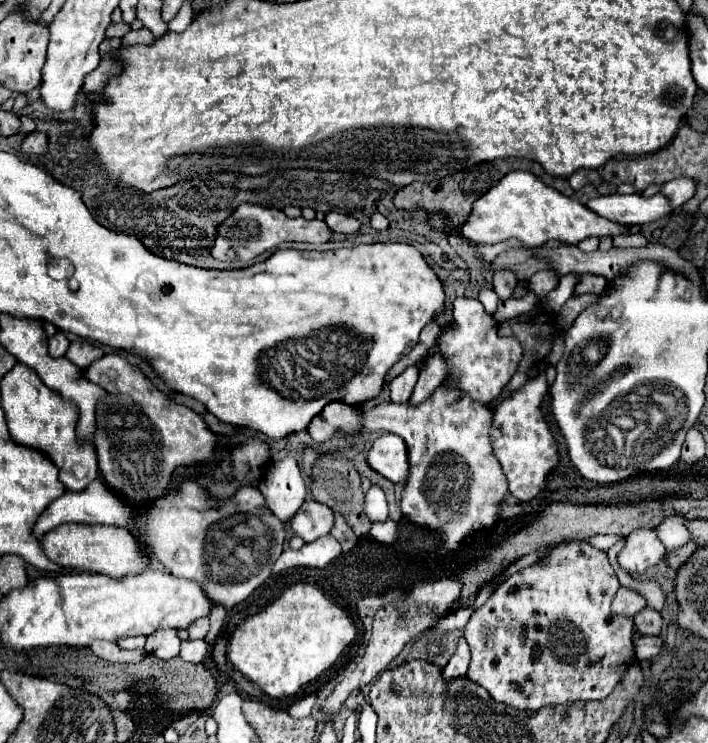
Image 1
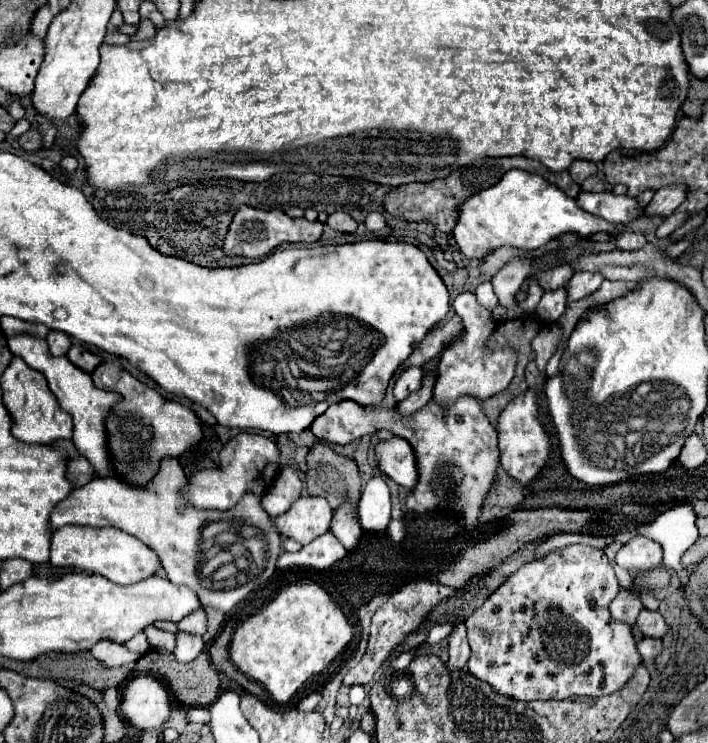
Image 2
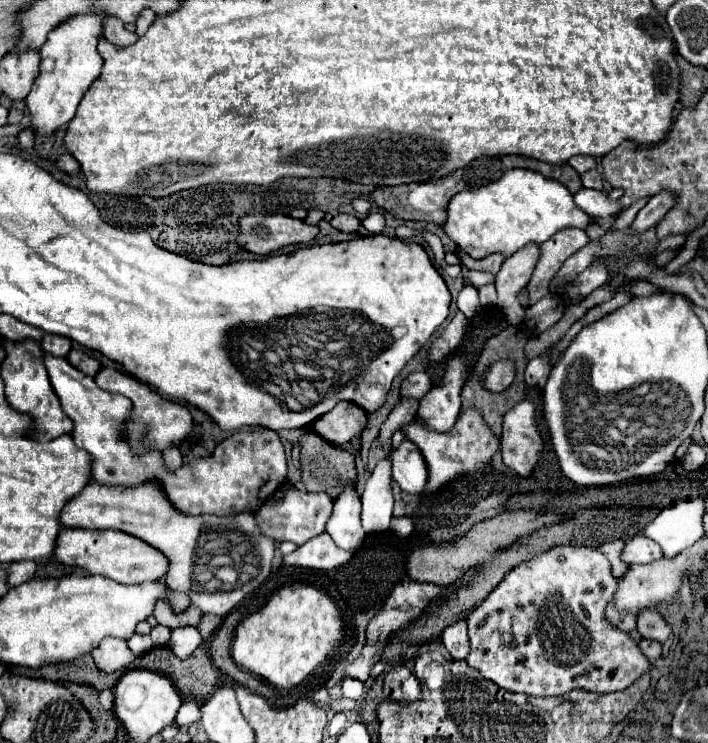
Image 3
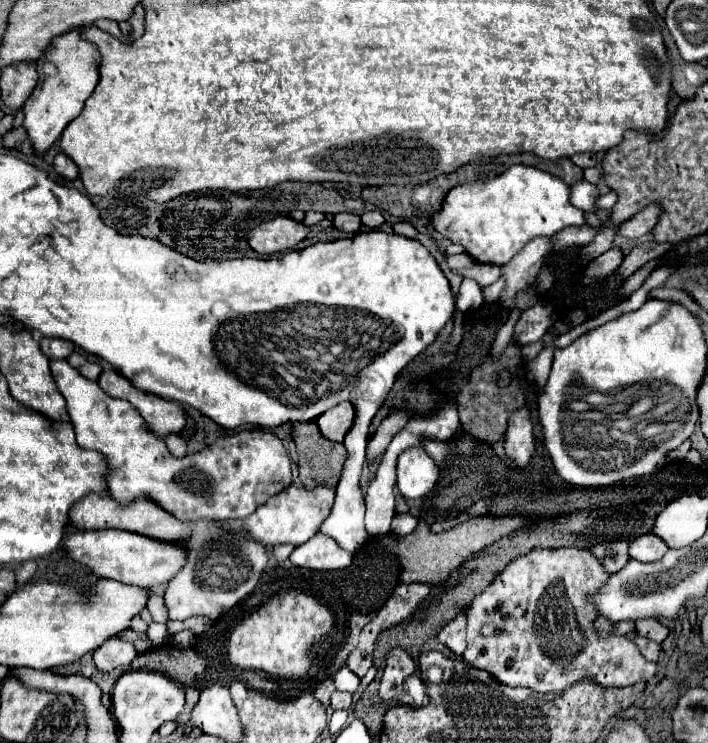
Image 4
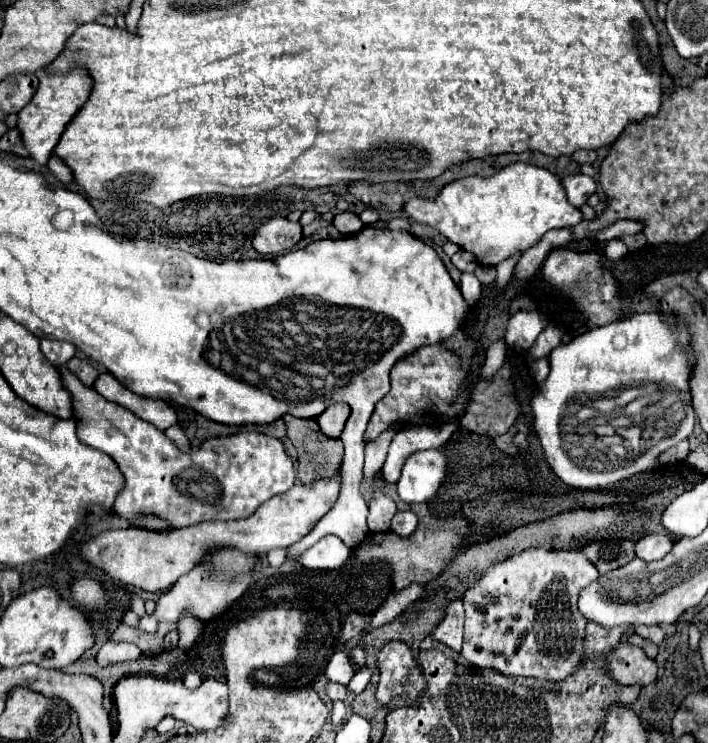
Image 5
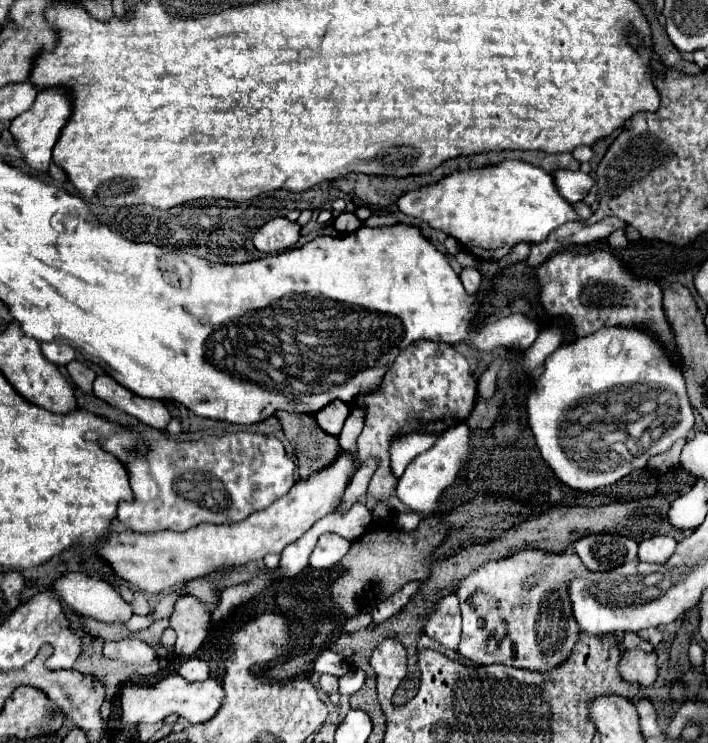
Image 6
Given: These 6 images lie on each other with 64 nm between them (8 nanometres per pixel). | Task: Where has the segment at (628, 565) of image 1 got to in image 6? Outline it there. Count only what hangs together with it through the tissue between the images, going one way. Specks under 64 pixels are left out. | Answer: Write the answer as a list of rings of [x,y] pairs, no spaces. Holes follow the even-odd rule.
[[[654,536],[648,538],[644,542],[640,542],[638,546],[638,558],[642,562],[656,562],[656,564],[664,564],[676,550],[676,540],[670,536]]]

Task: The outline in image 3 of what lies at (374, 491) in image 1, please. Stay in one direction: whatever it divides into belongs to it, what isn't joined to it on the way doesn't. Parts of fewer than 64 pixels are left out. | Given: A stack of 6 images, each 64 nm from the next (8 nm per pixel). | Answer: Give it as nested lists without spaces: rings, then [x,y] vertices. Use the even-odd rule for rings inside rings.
[[[398,430],[392,436],[390,452],[386,454],[386,458],[382,458],[378,462],[376,470],[372,472],[372,476],[366,482],[366,490],[362,494],[362,526],[368,534],[382,534],[390,526],[392,506],[394,506],[392,486],[390,486],[392,484],[390,456],[398,448],[398,444],[402,444],[404,440],[408,440],[408,436],[402,430]]]

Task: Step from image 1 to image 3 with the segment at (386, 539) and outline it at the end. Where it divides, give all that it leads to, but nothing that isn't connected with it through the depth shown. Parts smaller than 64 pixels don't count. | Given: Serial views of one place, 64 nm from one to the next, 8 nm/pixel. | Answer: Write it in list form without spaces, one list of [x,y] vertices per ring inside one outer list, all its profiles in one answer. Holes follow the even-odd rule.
[[[408,516],[392,518],[390,530],[392,530],[398,538],[406,538],[406,536],[410,536],[410,534],[412,534],[412,530],[414,530],[414,520],[412,520],[412,518],[408,518]]]

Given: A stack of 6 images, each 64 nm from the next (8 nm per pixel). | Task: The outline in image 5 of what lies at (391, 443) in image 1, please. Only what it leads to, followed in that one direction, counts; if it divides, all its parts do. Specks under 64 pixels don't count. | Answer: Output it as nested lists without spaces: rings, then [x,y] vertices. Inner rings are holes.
[[[446,446],[412,454],[398,480],[398,496],[406,504],[426,504],[444,484],[448,474]]]

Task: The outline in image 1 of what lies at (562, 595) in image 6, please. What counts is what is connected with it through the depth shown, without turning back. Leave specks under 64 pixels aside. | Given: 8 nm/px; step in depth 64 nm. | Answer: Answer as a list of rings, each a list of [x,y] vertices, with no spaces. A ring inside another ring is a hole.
[[[580,542],[556,546],[542,562],[508,576],[506,582],[474,610],[464,628],[464,638],[472,652],[466,676],[484,686],[494,700],[520,710],[606,698],[636,660],[632,644],[634,622],[630,618],[616,616],[610,610],[610,602],[618,588],[620,584],[606,552]]]

